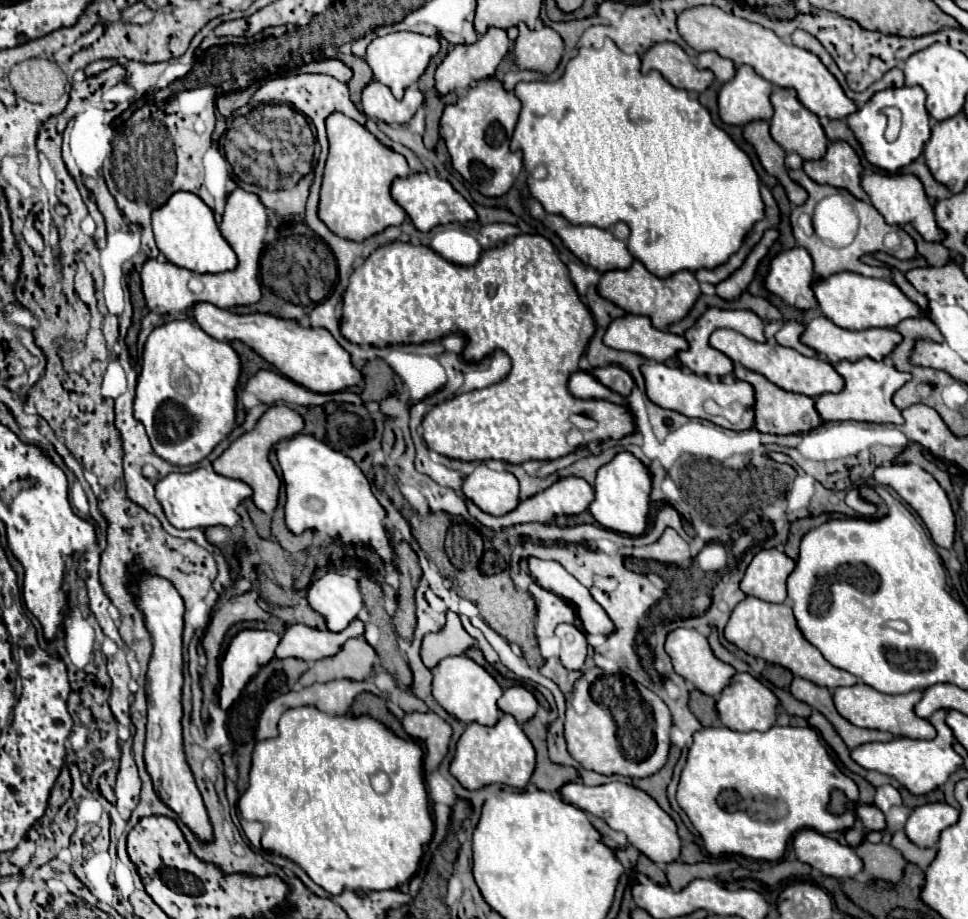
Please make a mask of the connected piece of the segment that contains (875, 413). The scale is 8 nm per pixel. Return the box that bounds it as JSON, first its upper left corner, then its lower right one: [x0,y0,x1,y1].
[817,358,911,424]

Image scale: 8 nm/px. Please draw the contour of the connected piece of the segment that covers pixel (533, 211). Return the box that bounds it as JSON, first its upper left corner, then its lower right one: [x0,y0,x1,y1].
[529,198,633,274]

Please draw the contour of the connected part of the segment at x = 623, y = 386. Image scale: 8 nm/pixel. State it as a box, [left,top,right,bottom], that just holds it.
[591,364,633,396]

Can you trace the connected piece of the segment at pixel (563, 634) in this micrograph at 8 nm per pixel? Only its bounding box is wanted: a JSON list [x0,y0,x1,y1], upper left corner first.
[555,624,587,670]

